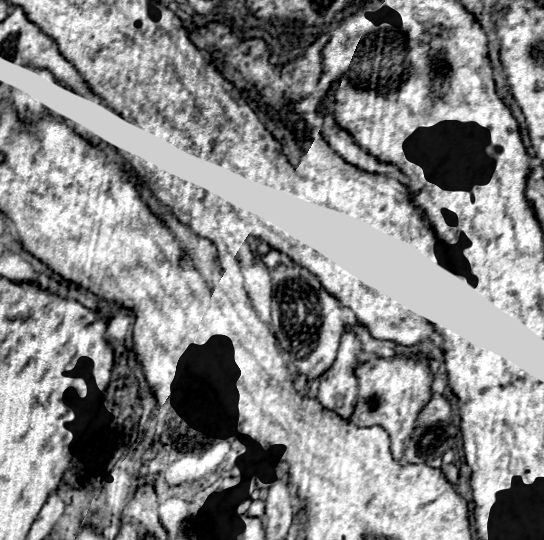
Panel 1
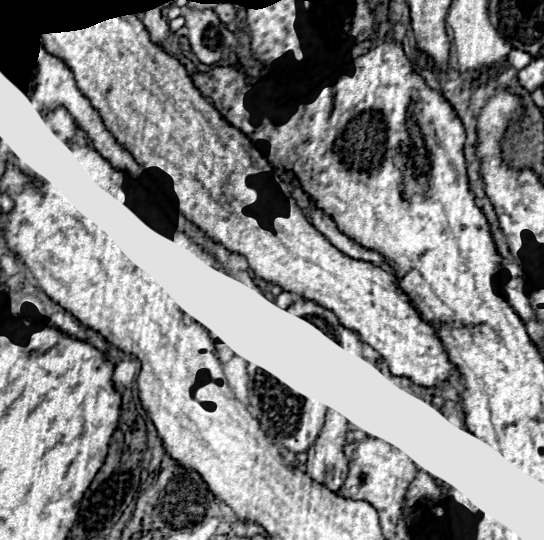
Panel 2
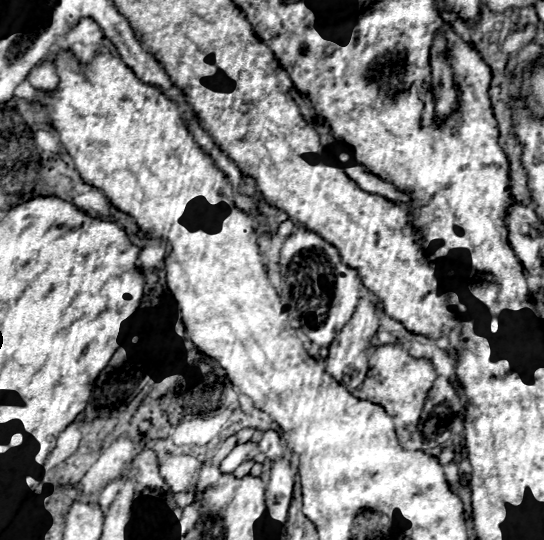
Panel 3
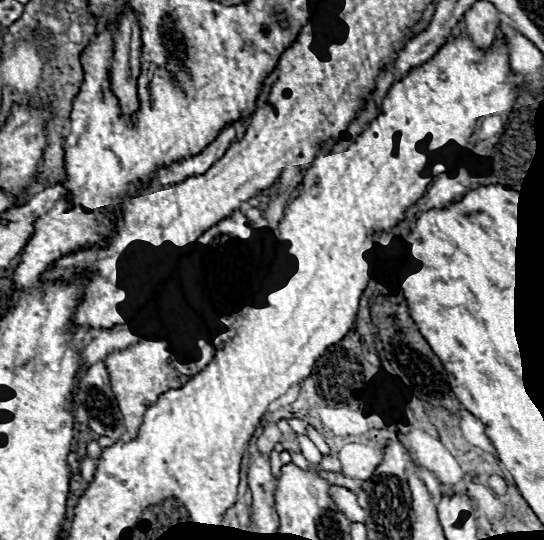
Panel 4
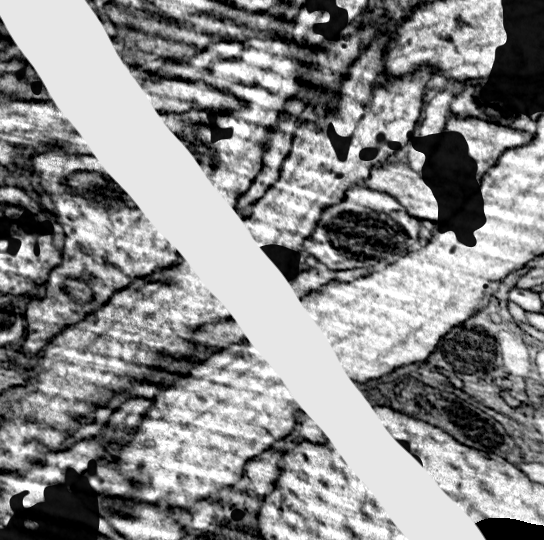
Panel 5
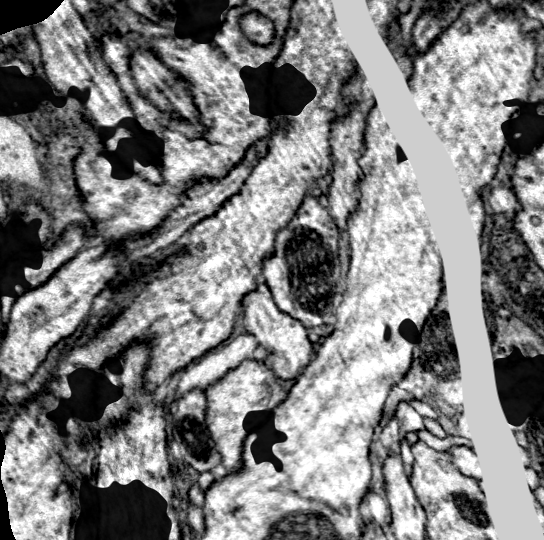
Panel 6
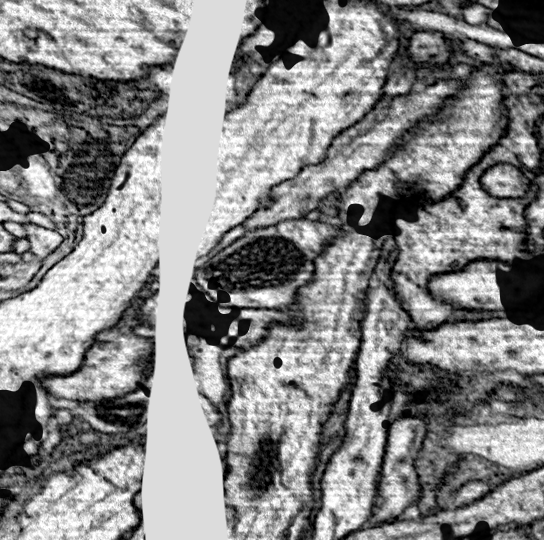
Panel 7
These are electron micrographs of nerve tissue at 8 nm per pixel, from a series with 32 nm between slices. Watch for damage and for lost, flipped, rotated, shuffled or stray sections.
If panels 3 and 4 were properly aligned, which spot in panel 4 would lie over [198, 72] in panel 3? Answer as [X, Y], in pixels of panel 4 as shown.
[371, 51]

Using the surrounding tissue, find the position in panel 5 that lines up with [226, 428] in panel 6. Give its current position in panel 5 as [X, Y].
[493, 137]

